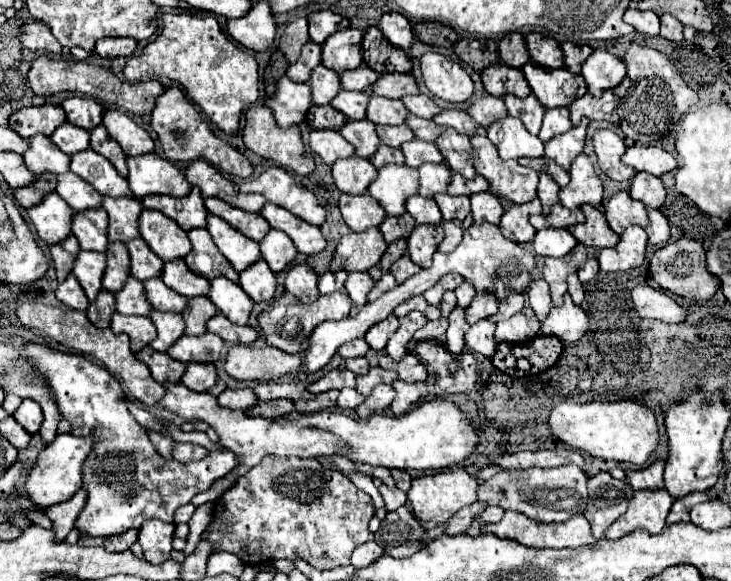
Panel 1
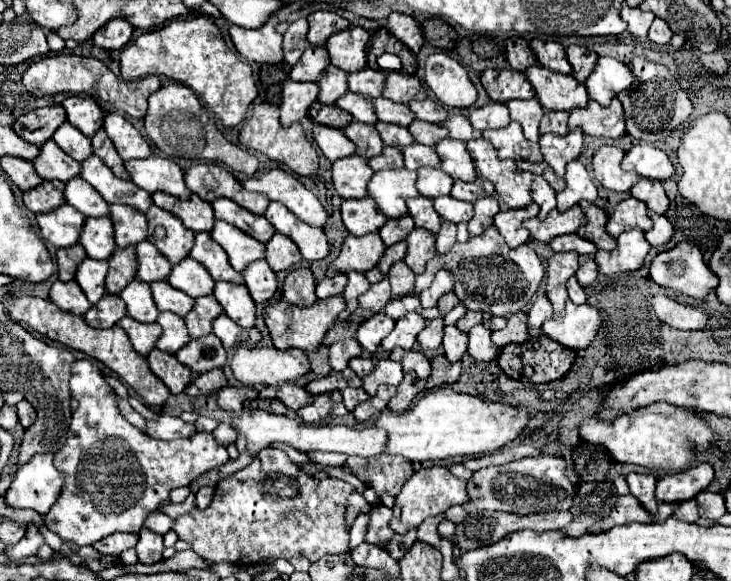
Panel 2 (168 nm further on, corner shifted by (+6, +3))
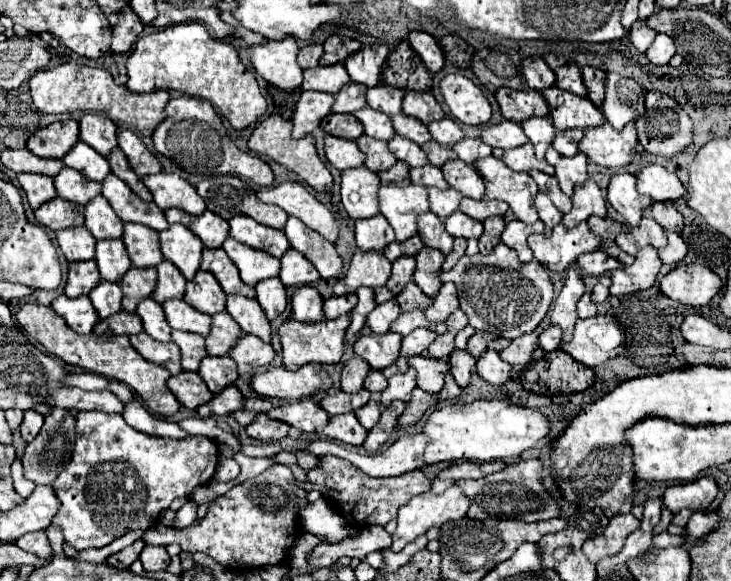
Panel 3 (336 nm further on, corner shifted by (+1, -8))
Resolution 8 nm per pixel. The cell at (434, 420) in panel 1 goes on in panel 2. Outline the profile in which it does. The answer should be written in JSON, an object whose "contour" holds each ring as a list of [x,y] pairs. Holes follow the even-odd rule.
{"contour":[[[437,388],[421,396],[411,412],[381,414],[373,426],[387,430],[387,448],[385,448],[387,454],[403,456],[409,462],[425,462],[425,460],[445,460],[445,458],[455,458],[455,456],[477,456],[477,454],[495,452],[501,446],[509,444],[513,438],[517,438],[517,434],[527,424],[527,416],[529,412],[523,408],[511,408],[505,404],[485,402],[477,396],[453,392],[451,388]]]}

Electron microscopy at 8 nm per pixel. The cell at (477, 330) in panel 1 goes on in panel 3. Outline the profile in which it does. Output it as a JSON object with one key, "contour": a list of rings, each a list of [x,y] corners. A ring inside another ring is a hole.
{"contour":[[[486,351],[486,355],[482,355],[482,359],[478,359],[476,363],[476,371],[478,375],[488,381],[490,385],[504,385],[510,379],[510,365],[504,363],[500,359],[500,355],[496,351]]]}

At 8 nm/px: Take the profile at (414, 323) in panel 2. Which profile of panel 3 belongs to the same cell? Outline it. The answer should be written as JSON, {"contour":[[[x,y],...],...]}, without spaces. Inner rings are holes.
{"contour":[[[416,329],[416,331],[412,331],[410,335],[406,335],[404,341],[402,341],[400,357],[398,357],[398,361],[396,361],[398,369],[400,369],[402,373],[406,373],[406,371],[408,371],[408,357],[412,357],[412,355],[422,355],[422,353],[430,347],[430,343],[432,343],[434,339],[436,339],[436,333],[434,333],[434,331],[428,331],[428,329]]]}

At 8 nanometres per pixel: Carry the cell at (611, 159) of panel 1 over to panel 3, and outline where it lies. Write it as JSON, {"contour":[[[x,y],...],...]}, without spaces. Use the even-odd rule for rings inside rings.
{"contour":[[[630,173],[612,175],[612,181],[608,185],[608,201],[620,215],[624,215],[624,219],[632,227],[638,227],[644,209],[652,205],[650,197],[636,191],[636,177]]]}

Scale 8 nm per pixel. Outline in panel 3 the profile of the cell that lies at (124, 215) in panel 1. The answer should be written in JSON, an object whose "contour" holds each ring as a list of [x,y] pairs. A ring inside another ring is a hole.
{"contour":[[[124,223],[122,241],[134,267],[156,267],[164,261],[158,231],[150,227],[142,227],[138,223]]]}

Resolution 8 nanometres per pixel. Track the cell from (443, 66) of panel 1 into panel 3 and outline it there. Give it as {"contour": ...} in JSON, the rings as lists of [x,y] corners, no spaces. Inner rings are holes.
{"contour":[[[446,75],[440,83],[446,105],[452,115],[466,125],[484,125],[492,117],[492,109],[484,93],[464,75]]]}

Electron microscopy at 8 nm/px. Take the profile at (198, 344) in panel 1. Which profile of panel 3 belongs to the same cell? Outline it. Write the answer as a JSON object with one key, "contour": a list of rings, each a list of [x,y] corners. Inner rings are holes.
{"contour":[[[206,357],[200,363],[198,375],[202,375],[204,383],[212,393],[220,393],[238,379],[236,363],[232,357]]]}

